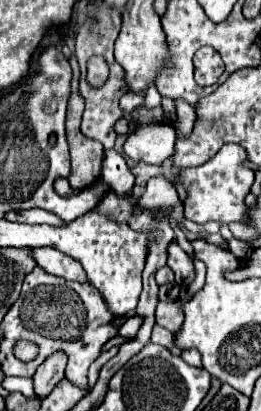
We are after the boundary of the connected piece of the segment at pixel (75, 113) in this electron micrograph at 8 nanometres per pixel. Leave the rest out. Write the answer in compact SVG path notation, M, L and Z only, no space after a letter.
M73 54L69 58L69 64L73 68L71 96L69 96L69 104L67 104L67 142L69 142L69 150L71 150L69 184L71 184L71 188L85 188L99 178L105 148L101 142L83 136L79 130L85 102L77 92L79 66L77 66L77 60Z

